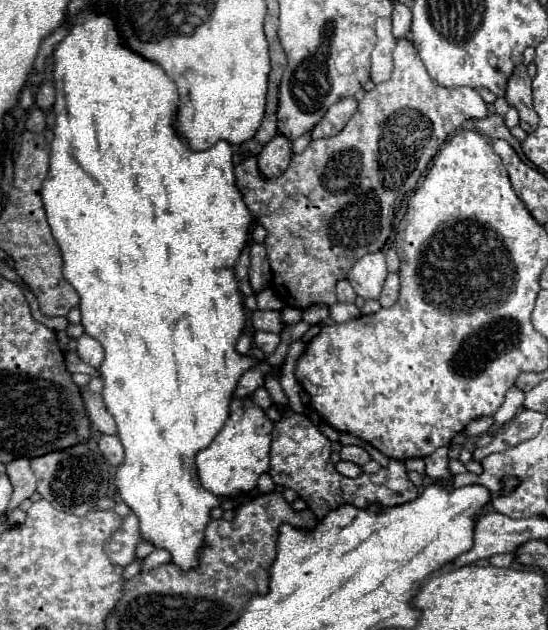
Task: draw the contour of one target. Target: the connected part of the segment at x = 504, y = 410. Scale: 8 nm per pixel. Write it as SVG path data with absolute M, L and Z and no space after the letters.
M513 386L513 388L507 392L505 402L503 402L501 408L497 410L497 414L493 416L495 422L497 422L497 424L505 424L505 422L509 422L509 420L521 410L523 400L525 400L525 392L517 390L517 386Z

